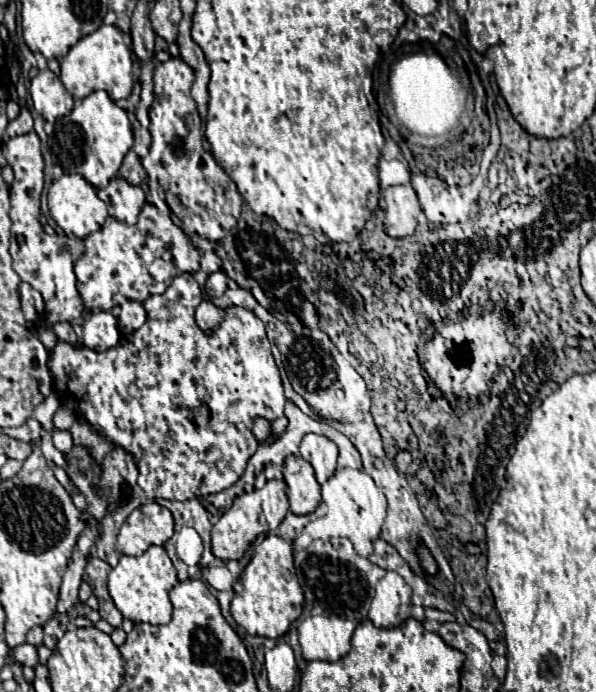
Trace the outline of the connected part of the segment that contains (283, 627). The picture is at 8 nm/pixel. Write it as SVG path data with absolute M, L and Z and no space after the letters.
M268 535L258 547L252 561L246 565L242 573L244 591L236 593L232 599L232 615L238 625L242 625L250 635L280 639L288 633L290 625L302 615L304 595L296 577L292 543L282 537Z

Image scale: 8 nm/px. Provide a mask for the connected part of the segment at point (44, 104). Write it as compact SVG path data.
M50 69L40 71L32 79L30 95L32 95L36 111L50 123L68 115L74 107L74 99L66 93L58 75L54 75Z

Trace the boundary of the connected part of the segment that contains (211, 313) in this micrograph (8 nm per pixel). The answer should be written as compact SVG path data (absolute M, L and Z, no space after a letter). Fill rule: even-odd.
M202 301L196 309L196 323L204 331L216 329L220 325L222 317L224 317L224 309L216 307L212 301Z

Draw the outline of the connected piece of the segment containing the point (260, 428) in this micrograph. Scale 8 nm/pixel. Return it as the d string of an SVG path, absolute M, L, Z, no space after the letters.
M256 419L254 421L254 435L256 435L256 439L258 439L258 443L262 443L262 441L266 441L268 437L270 437L270 421L268 419Z

